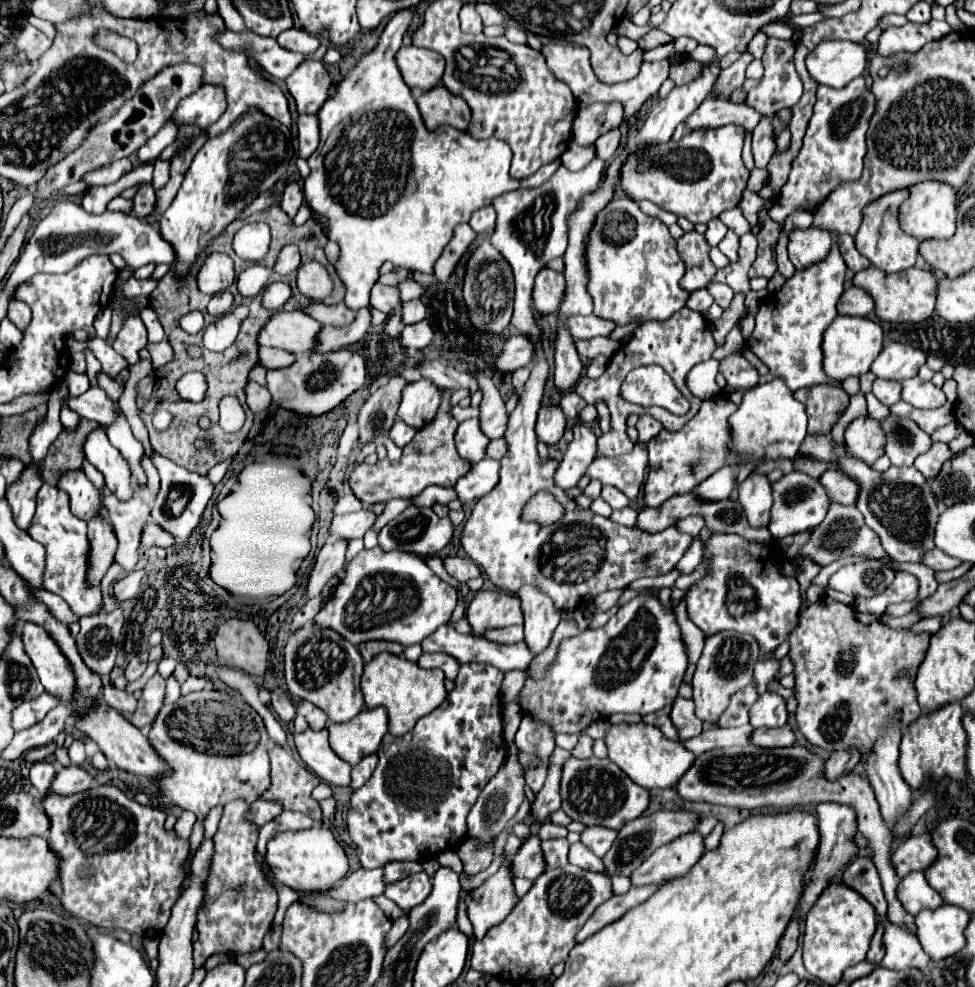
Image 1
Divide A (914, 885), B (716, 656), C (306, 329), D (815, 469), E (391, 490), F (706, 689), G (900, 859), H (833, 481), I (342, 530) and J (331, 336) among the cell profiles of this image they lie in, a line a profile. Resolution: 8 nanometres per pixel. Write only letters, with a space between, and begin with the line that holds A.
A
B F
C
D
E
G
H
I
J

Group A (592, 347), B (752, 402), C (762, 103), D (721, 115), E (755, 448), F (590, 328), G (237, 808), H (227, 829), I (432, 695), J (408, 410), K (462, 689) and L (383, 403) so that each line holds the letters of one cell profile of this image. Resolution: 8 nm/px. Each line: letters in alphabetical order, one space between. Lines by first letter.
A
B E
C
D
F
G H
I
J
K
L

